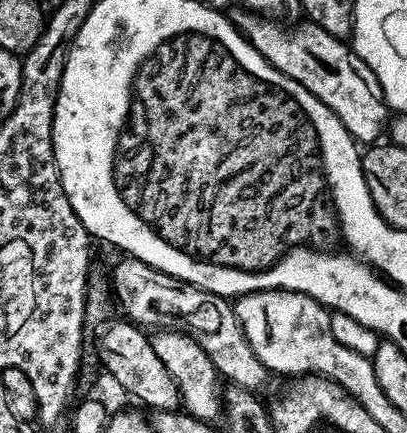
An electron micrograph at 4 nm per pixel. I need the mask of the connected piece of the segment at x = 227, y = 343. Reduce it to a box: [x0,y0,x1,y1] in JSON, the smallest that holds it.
[111,257,267,392]

